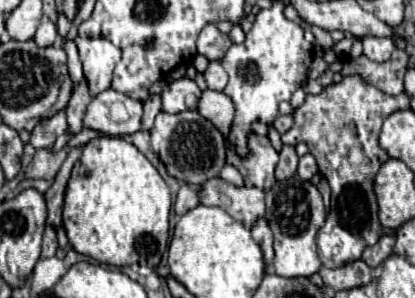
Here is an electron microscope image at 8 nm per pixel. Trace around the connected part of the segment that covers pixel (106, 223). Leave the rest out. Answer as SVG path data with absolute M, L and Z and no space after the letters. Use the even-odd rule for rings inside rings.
M99 136L85 144L63 206L63 226L73 250L109 266L137 262L157 268L169 242L170 212L169 186L133 144L119 136Z

